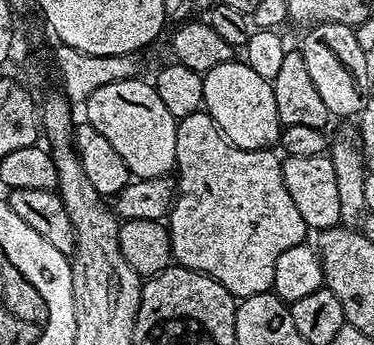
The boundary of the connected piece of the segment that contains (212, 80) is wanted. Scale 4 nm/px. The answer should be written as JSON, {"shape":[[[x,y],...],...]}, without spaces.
{"shape":[[[230,60],[203,73],[203,108],[217,122],[223,137],[241,150],[271,150],[280,143],[281,125],[271,81],[261,78],[246,62]]]}

